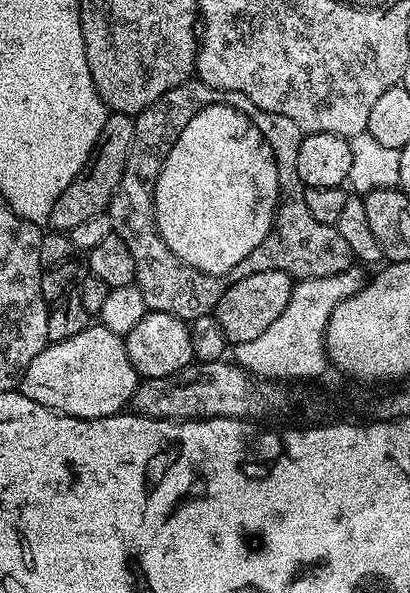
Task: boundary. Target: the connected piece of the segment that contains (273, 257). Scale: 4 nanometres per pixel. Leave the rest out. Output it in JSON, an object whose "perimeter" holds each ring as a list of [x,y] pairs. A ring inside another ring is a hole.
{"perimeter":[[[200,81],[181,83],[178,87],[171,88],[166,95],[159,97],[159,101],[136,115],[127,165],[123,169],[123,178],[115,189],[113,200],[109,202],[107,214],[113,226],[113,234],[123,237],[127,249],[131,249],[131,258],[135,260],[135,286],[139,293],[143,293],[143,301],[149,311],[171,313],[175,317],[191,321],[200,315],[214,314],[217,302],[221,300],[225,290],[235,285],[235,281],[251,277],[251,273],[282,271],[296,281],[331,277],[354,266],[351,248],[347,241],[343,241],[343,237],[339,237],[336,227],[323,225],[323,221],[315,221],[315,216],[307,209],[306,185],[299,177],[299,145],[302,138],[303,132],[299,125],[295,125],[295,121],[291,121],[291,117],[267,113],[247,97],[243,97],[243,93],[211,89],[211,85]],[[213,103],[227,105],[243,113],[257,126],[259,133],[263,133],[277,157],[279,189],[284,196],[267,237],[224,277],[203,275],[199,269],[189,267],[182,259],[175,257],[171,249],[167,249],[157,228],[153,204],[155,185],[165,164],[167,148],[179,137],[179,133],[183,133],[183,129],[187,129],[187,121],[191,121],[204,107],[210,107]]]}

